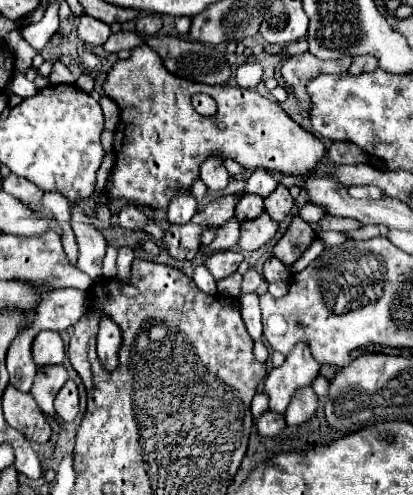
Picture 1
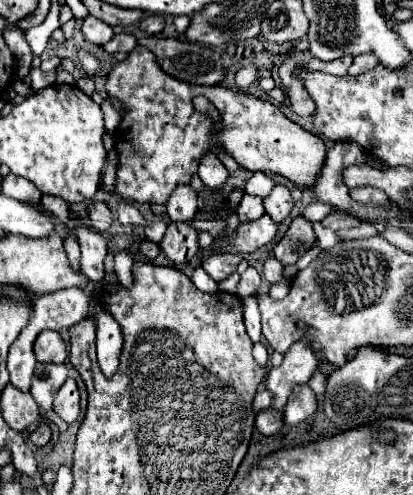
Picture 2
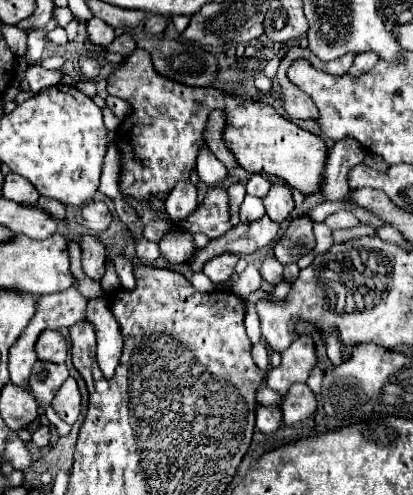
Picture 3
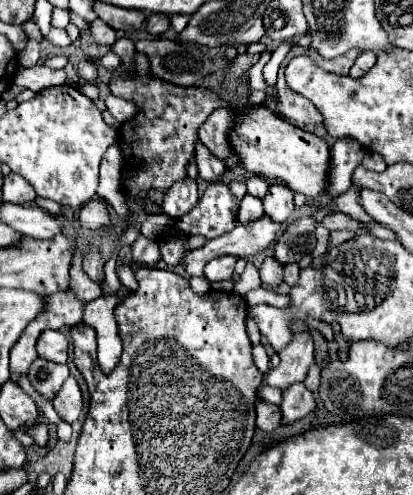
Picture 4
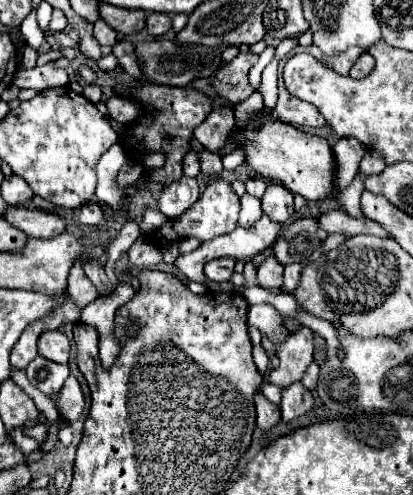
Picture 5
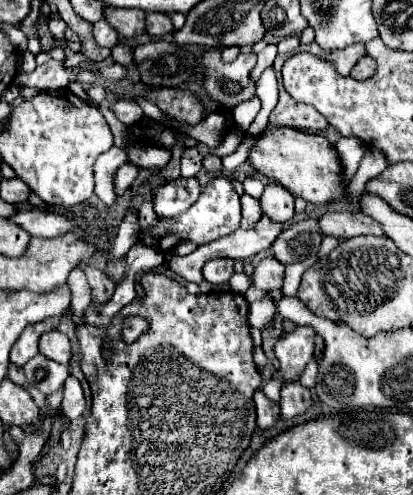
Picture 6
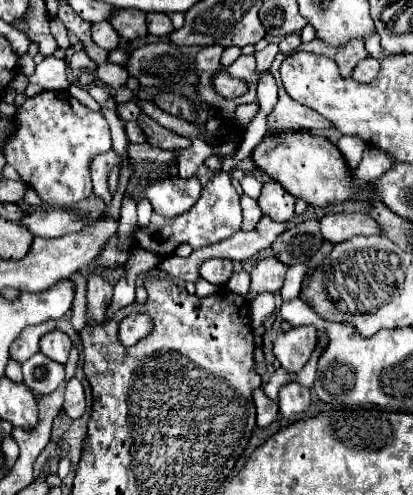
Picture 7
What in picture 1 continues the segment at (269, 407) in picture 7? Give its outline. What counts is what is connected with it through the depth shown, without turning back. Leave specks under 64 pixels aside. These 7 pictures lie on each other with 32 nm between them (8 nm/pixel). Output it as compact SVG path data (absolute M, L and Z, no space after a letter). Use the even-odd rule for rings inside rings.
M264 412L258 420L256 420L256 428L258 428L258 434L264 436L264 438L274 438L278 436L284 428L286 428L286 420L282 414L276 414L276 412Z

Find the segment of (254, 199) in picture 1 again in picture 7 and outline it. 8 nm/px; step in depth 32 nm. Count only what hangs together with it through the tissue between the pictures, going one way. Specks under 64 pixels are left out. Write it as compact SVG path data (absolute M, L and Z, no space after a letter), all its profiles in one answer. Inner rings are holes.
M246 194L240 198L240 202L242 202L242 216L244 216L242 228L244 230L254 230L256 224L258 224L258 220L262 218L262 210L260 210L258 202L254 198L246 196Z

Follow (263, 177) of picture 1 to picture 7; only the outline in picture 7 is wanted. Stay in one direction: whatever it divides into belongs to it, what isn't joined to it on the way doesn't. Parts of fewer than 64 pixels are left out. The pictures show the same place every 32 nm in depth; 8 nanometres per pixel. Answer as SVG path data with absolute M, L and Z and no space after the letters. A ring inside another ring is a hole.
M246 174L244 178L242 178L242 188L244 188L244 194L248 194L248 196L252 196L252 198L258 198L260 196L260 190L262 190L262 182L260 180L256 180L254 176L250 176L250 174Z

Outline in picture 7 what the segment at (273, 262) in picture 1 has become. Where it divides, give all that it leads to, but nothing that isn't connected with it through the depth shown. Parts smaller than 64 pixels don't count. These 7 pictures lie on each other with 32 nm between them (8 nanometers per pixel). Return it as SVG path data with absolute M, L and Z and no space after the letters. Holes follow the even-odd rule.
M276 258L260 260L252 270L252 284L250 292L278 292L284 282L286 264Z

